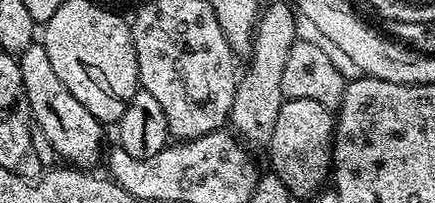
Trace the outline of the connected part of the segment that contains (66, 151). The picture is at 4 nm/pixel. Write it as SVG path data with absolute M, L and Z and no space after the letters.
M42 41L32 42L17 59L34 125L39 134L43 133L44 140L55 149L56 156L64 158L67 161L64 163L75 168L95 168L98 162L100 165L101 155L105 150L104 123L95 118L93 112L89 112L89 108L85 108L85 104L81 104L81 100L77 100L77 96L73 96L69 88L65 88L65 84L61 84L61 76L53 72L49 52L45 52Z

